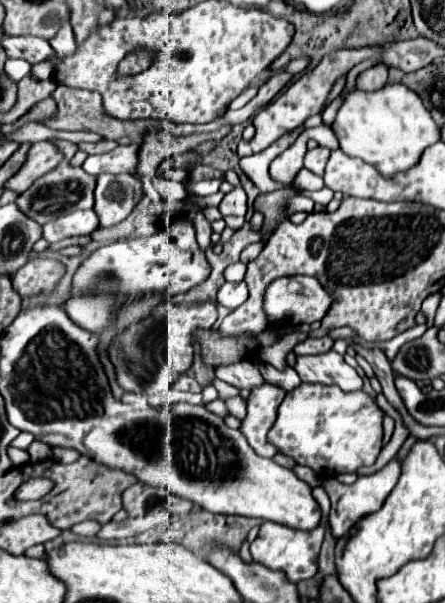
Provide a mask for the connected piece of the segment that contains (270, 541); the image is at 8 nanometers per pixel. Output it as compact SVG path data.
M316 487L312 490L312 495L322 512L320 524L316 529L300 531L300 529L292 529L292 527L286 527L286 525L272 523L272 521L264 521L258 537L250 543L250 553L252 553L252 559L256 563L262 563L264 567L268 567L272 571L278 571L278 569L284 571L286 579L292 581L292 583L312 579L318 571L318 553L320 553L320 545L322 545L322 539L324 539L324 533L326 533L325 525L328 521L331 503L324 487Z

